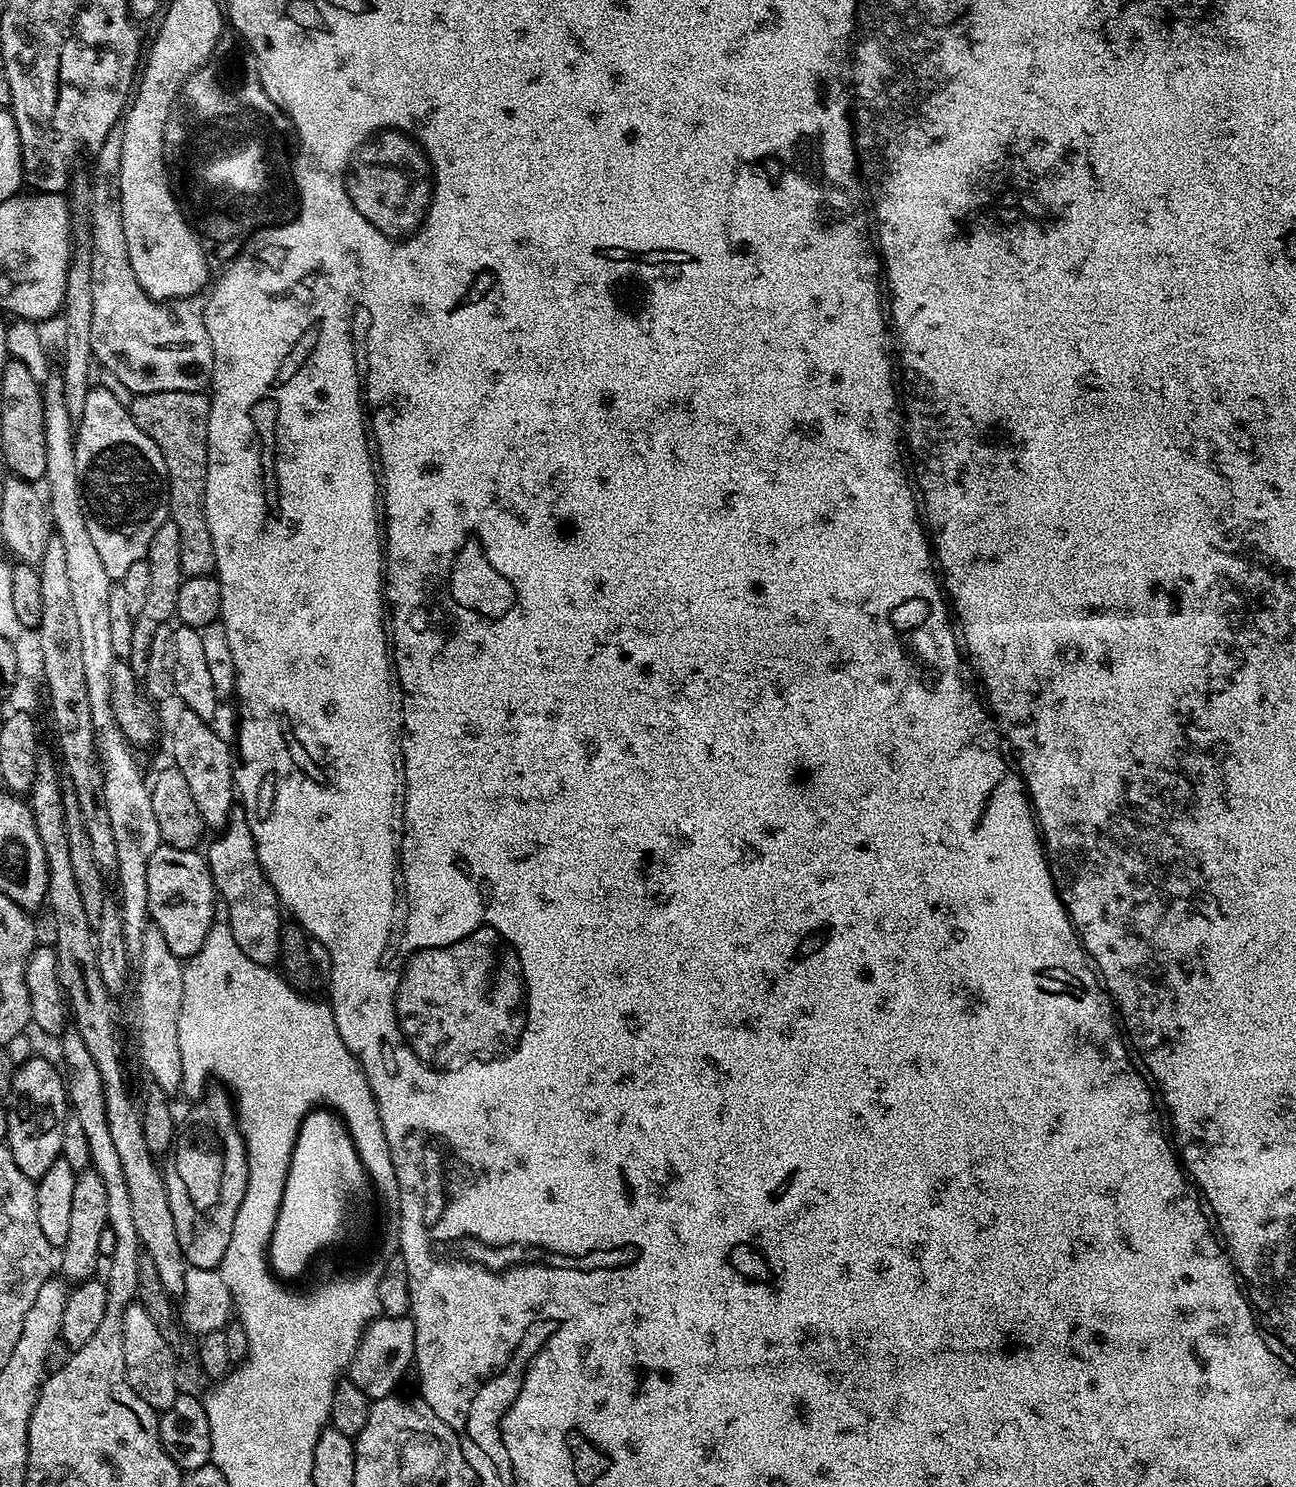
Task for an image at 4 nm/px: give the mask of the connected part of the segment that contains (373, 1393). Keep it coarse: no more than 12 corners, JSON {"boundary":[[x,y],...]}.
{"boundary":[[411,1315],[373,1320],[350,1378],[372,1400],[413,1367]]}

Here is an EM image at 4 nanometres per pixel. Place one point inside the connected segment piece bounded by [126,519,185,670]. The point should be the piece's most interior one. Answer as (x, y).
(164, 560)

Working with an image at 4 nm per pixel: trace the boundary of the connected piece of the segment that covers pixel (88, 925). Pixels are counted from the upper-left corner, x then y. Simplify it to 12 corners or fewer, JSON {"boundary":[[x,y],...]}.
{"boundary":[[37,755],[26,799],[46,856],[58,982],[106,1094],[143,1255],[184,1294],[168,1191],[124,1082],[66,839],[62,772]]}

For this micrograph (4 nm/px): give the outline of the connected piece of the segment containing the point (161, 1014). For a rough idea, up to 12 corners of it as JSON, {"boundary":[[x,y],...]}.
{"boundary":[[149,923],[136,984],[140,1064],[179,1093],[184,964]]}

